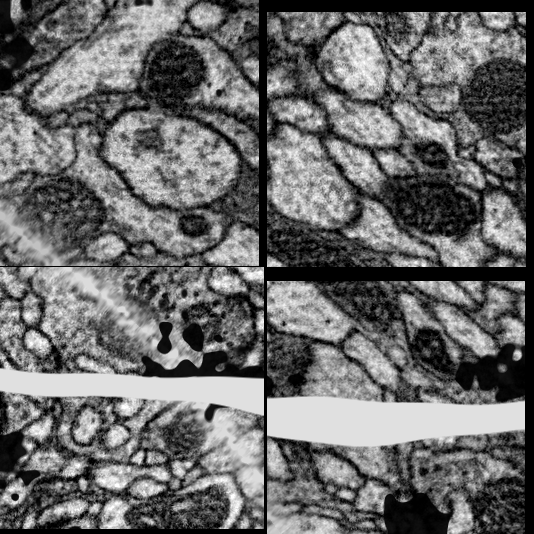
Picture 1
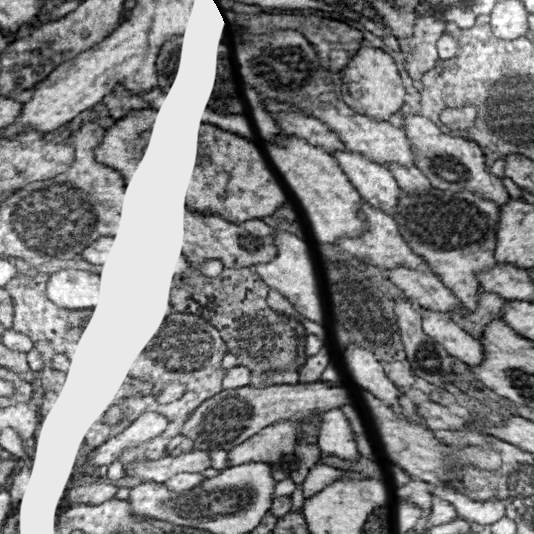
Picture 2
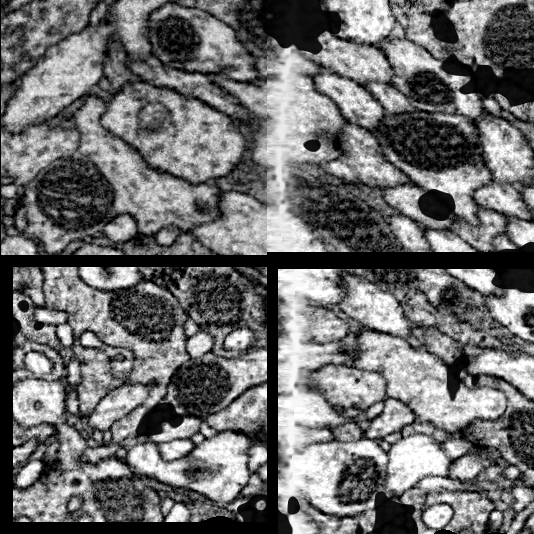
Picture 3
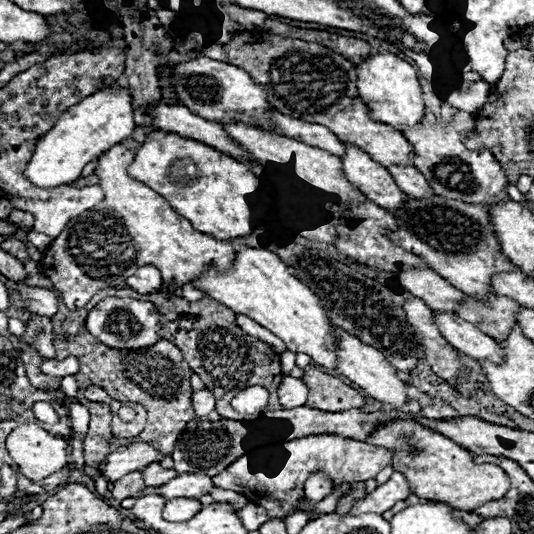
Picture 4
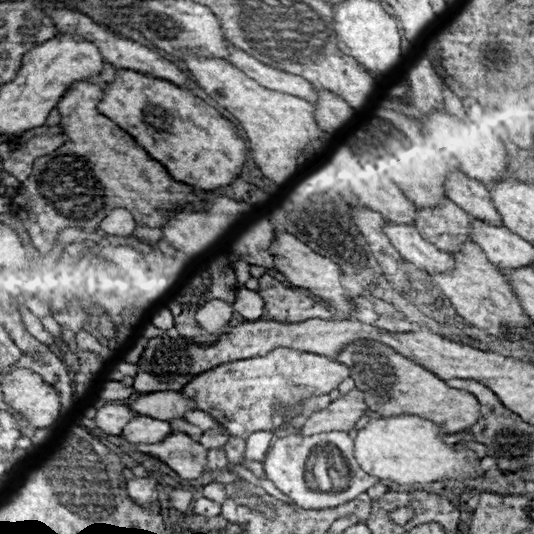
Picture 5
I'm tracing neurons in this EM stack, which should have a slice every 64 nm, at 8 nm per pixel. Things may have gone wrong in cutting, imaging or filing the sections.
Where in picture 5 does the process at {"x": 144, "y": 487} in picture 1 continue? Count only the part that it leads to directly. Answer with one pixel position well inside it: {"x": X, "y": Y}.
{"x": 146, "y": 431}

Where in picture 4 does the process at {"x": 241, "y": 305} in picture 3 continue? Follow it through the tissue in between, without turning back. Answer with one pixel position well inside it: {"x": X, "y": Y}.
{"x": 228, "y": 362}

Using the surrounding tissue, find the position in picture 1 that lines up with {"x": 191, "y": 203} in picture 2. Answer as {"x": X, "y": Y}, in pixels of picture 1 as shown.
{"x": 135, "y": 186}

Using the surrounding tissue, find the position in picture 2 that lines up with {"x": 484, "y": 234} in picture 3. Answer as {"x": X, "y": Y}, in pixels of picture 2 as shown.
{"x": 468, "y": 310}

